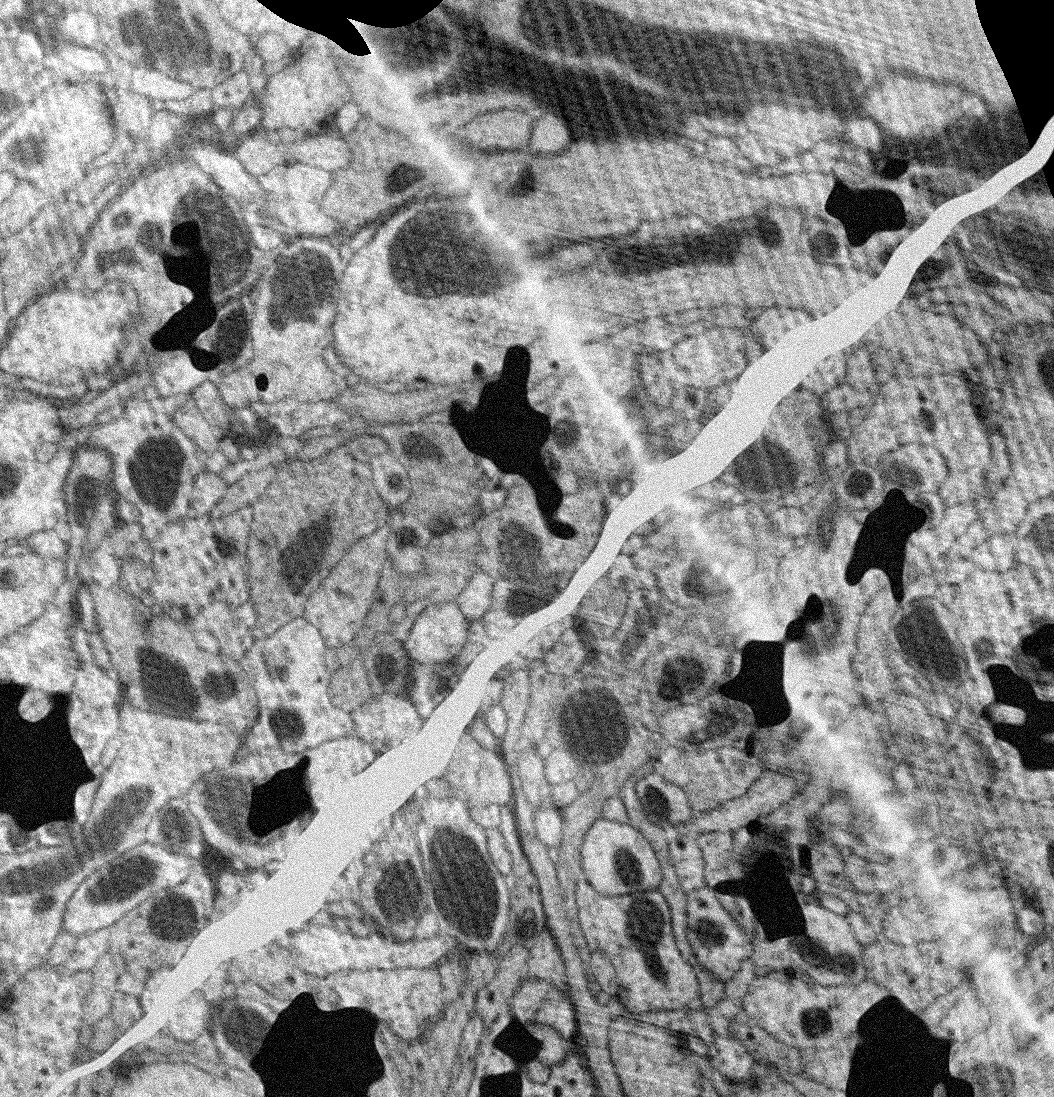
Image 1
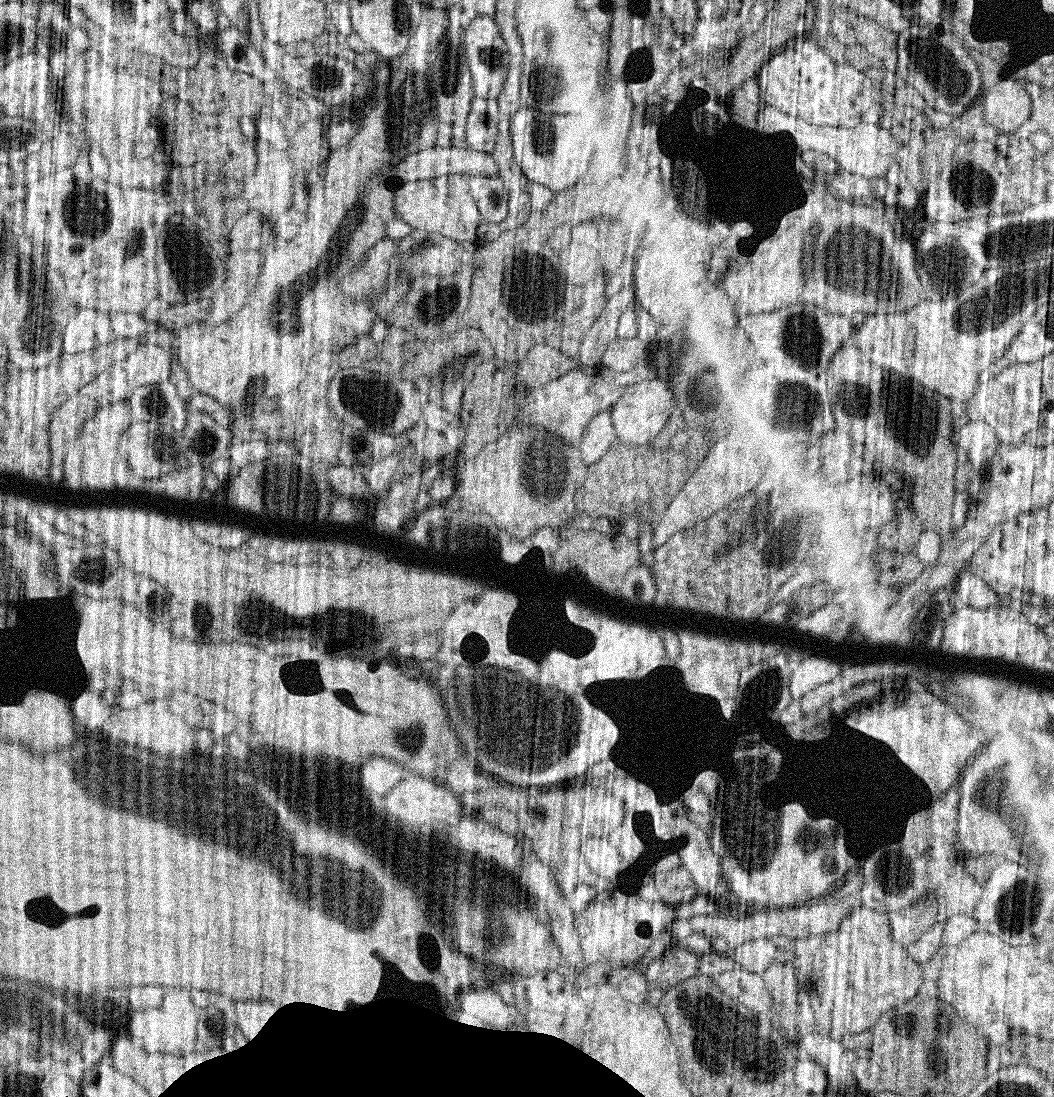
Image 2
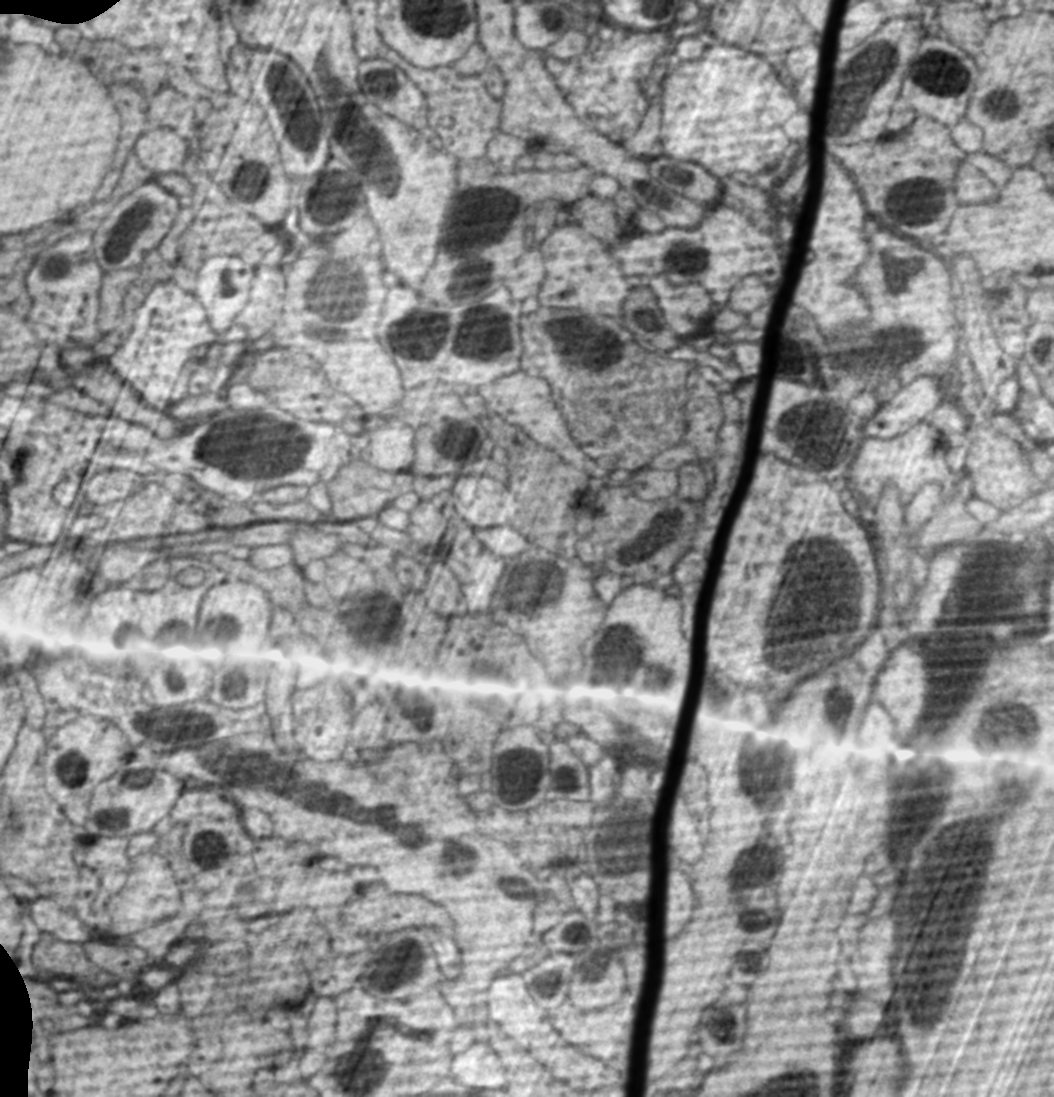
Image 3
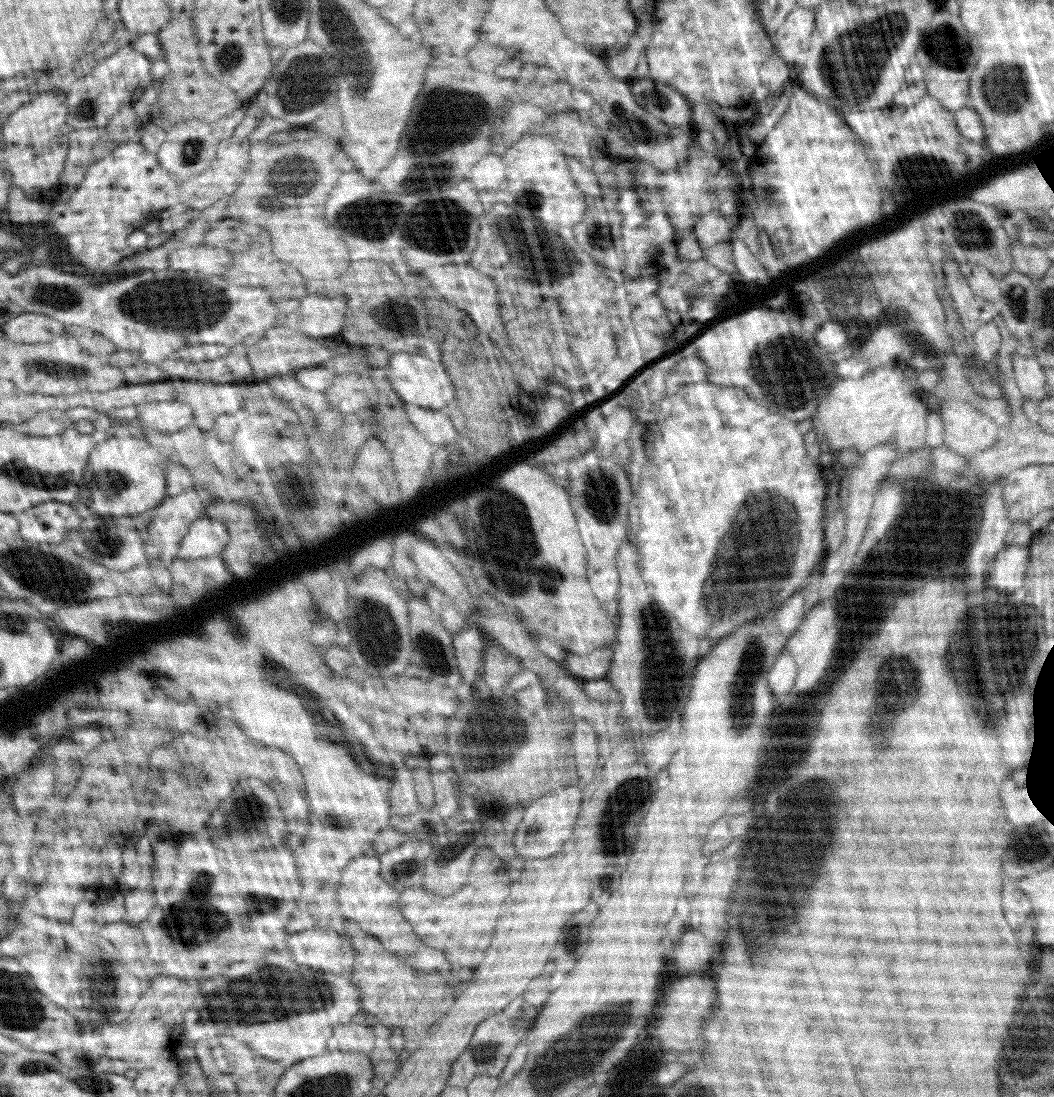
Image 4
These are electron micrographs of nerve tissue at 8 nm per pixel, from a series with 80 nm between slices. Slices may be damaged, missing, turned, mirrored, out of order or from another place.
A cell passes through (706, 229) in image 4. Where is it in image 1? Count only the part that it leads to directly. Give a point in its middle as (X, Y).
(189, 418)

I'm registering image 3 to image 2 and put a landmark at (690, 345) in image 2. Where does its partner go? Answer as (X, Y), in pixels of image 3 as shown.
(417, 462)

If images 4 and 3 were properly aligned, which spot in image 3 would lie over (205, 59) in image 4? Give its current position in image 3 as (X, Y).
(223, 184)

